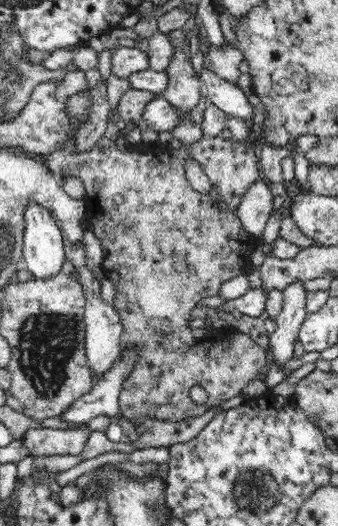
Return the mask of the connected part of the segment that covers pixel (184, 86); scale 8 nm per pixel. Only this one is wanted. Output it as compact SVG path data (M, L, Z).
M176 28L166 33L167 47L173 47L166 71L166 88L162 97L166 99L179 112L188 112L198 104L200 100L201 81L191 63L191 53L188 50L188 38L190 33L182 28Z

